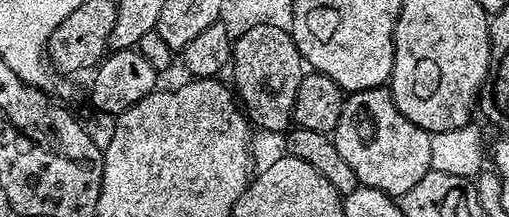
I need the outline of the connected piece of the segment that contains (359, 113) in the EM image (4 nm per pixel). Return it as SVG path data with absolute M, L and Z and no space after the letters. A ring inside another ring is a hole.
M384 87L348 93L342 115L330 136L342 159L350 163L357 182L365 189L377 189L393 199L403 199L410 187L432 168L432 134L406 119L398 111L391 92Z

